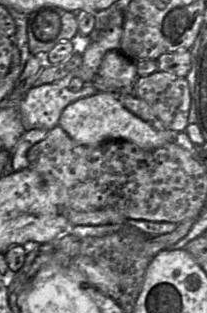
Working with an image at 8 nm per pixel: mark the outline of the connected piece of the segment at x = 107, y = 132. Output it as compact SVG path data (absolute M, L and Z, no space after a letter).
M97 92L72 102L63 110L58 126L73 140L86 146L97 146L109 140L125 140L144 150L153 150L175 141L175 133L170 130L156 130L150 124L127 110L117 93Z

